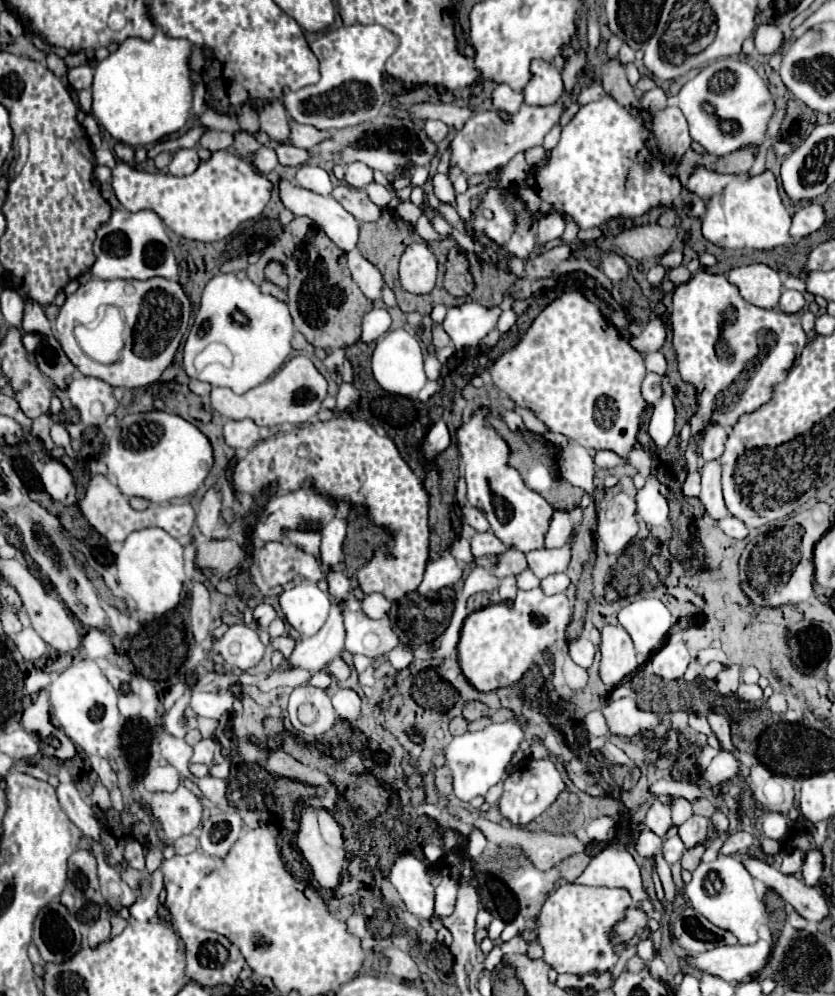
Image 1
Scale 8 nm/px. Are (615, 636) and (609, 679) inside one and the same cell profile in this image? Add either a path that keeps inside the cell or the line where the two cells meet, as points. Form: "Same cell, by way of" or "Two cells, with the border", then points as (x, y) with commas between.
Same cell, by way of (617, 658)

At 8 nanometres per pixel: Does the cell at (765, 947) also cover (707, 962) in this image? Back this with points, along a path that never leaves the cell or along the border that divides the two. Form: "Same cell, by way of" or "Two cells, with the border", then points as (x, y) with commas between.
Same cell, by way of (737, 965)

